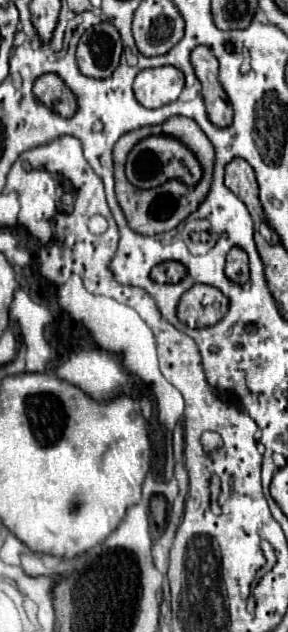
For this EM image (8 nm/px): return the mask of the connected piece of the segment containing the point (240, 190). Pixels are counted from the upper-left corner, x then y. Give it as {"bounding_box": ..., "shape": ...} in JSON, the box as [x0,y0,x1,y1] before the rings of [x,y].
{"bounding_box":[224,158,260,202],"shape":[[[236,158],[226,166],[226,178],[224,184],[242,200],[242,202],[260,202],[258,198],[258,180],[256,174],[252,170],[252,166],[242,160]]]}

